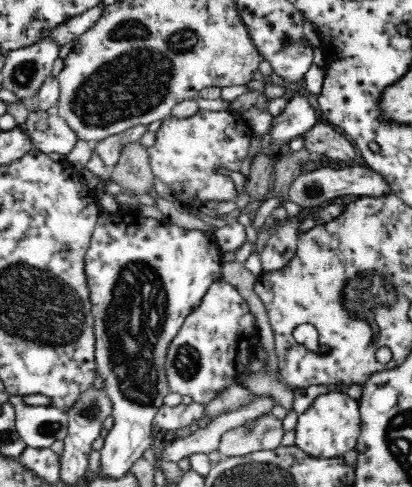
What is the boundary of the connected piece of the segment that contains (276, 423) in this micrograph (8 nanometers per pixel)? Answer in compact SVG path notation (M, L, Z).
M271 413L248 416L246 420L222 432L219 453L227 459L264 449L272 450L280 446L284 432L282 421Z

